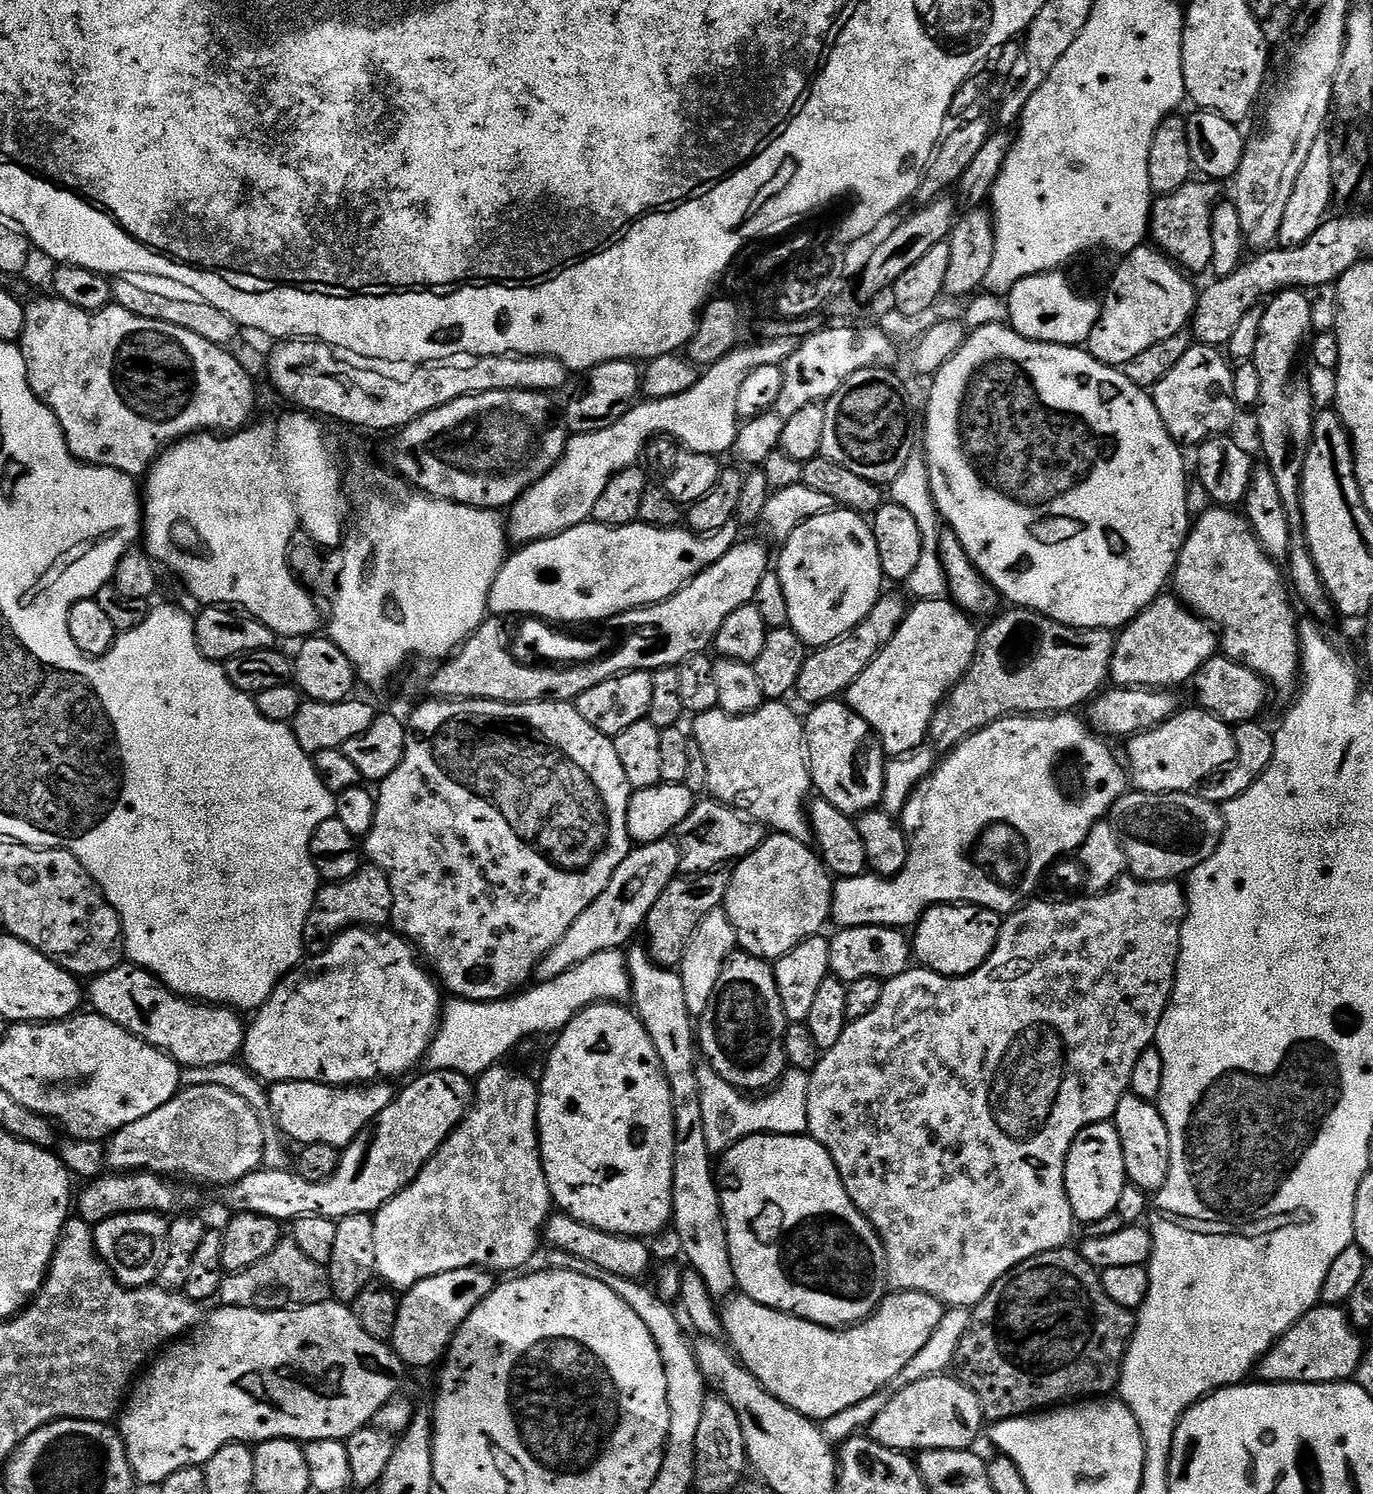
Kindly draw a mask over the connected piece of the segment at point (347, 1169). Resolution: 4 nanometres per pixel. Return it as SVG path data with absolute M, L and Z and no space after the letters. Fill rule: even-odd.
M454 1070L425 1071L423 1075L417 1080L409 1079L409 1084L393 1095L390 1106L386 1106L386 1110L382 1110L378 1118L371 1120L356 1135L354 1142L350 1142L341 1151L338 1170L334 1170L330 1178L322 1182L306 1182L306 1178L302 1178L295 1170L261 1167L223 1189L224 1204L229 1208L229 1213L262 1214L281 1222L291 1222L303 1216L321 1216L339 1222L350 1214L375 1214L382 1205L390 1202L390 1198L394 1198L406 1186L410 1186L410 1182L414 1182L422 1166L430 1162L430 1158L446 1142L448 1135L456 1129L472 1107L474 1084L469 1077Z

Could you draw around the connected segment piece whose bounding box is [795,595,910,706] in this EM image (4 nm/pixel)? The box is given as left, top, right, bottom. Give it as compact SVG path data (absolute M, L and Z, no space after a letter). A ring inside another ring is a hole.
M903 595L901 596L884 596L880 601L875 601L870 614L866 614L866 618L858 622L853 632L833 644L825 644L822 648L809 651L802 666L802 674L798 674L795 695L801 696L808 706L843 697L848 687L862 674L862 670L866 670L866 666L870 666L874 657L888 645L890 638L894 638L898 626L904 621L910 604Z

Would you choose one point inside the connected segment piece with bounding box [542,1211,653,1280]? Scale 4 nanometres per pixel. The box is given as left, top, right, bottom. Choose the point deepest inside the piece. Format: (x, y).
(627, 1256)

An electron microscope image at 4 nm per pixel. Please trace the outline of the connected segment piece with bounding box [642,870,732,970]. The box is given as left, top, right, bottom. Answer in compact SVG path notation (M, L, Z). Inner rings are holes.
M717 870L701 876L677 875L658 894L658 902L650 906L650 914L646 918L642 932L648 935L646 947L652 955L652 961L664 968L679 969L682 958L686 954L686 946L696 932L696 927L702 922L710 910L721 907L726 898L726 890L730 886L731 871Z

